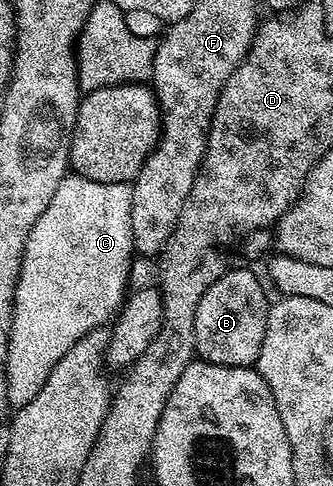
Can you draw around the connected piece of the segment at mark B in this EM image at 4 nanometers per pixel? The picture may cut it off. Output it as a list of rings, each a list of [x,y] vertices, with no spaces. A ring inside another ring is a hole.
[[[227,268],[226,273],[220,275],[220,279],[216,279],[216,283],[212,283],[212,287],[208,287],[208,291],[204,291],[204,299],[200,299],[200,307],[196,307],[196,347],[194,348],[194,352],[201,360],[207,361],[208,363],[216,363],[224,367],[240,367],[241,365],[250,367],[257,362],[258,356],[260,355],[260,347],[264,343],[264,335],[268,327],[268,311],[270,310],[272,301],[271,298],[266,298],[267,286],[264,284],[264,281],[264,286],[262,286],[261,279],[252,270],[234,268]]]

